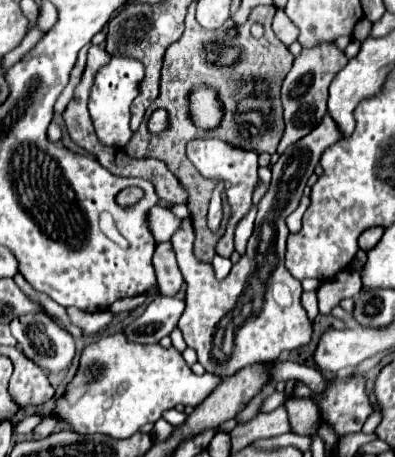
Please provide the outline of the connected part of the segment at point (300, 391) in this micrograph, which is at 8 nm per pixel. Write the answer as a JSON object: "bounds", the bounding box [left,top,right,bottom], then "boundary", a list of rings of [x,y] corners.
{"bounds":[293,374,373,438],"boundary":[[[347,374],[347,376],[335,376],[331,380],[325,380],[327,386],[321,394],[313,392],[305,382],[295,382],[295,388],[293,388],[293,398],[311,398],[317,408],[319,408],[319,418],[321,422],[329,424],[337,438],[341,436],[347,436],[347,434],[353,434],[353,432],[361,432],[365,420],[369,418],[369,414],[373,412],[373,404],[367,396],[367,390],[365,390],[365,376],[355,376],[355,374]]]}

